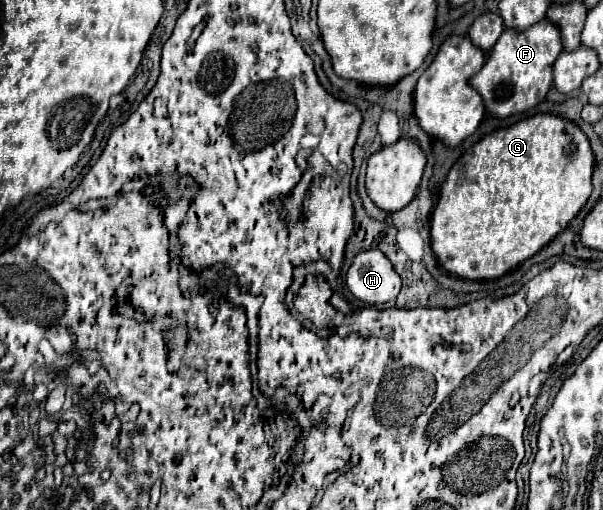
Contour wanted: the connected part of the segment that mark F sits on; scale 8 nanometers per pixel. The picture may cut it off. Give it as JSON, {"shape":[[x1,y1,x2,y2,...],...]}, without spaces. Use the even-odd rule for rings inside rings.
{"shape":[[547,19,531,25,523,33,517,33,517,29,505,29,483,69,477,73,477,77,473,77,473,87,481,93,485,109,495,117,505,119,541,103,553,83,553,63,561,51,561,33]]}

